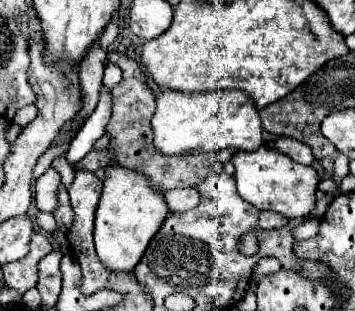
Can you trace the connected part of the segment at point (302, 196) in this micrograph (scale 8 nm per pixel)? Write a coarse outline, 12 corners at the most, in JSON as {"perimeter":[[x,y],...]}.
{"perimeter":[[267,146],[233,156],[257,210],[307,218],[319,176]]}

